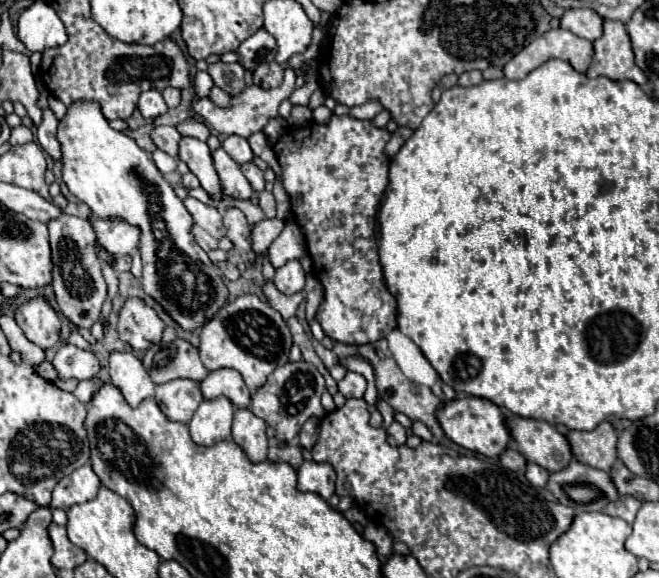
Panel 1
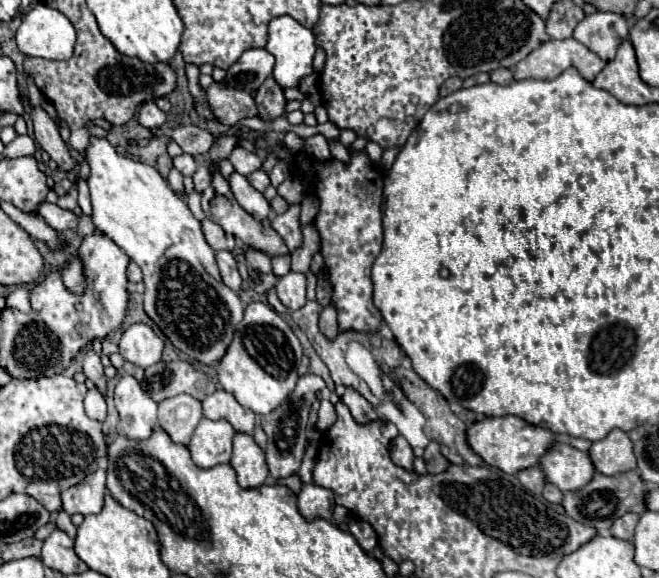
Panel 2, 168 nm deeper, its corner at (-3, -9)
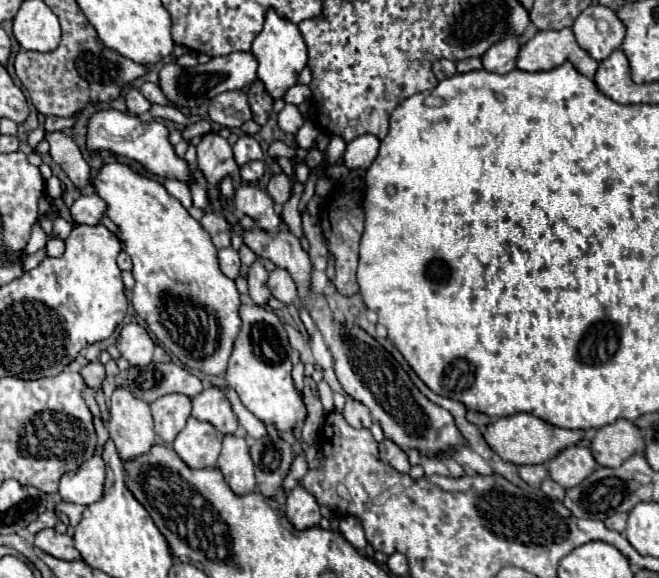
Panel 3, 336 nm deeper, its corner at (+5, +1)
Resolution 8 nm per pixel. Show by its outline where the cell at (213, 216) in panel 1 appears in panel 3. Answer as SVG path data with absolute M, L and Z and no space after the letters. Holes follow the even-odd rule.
M205 212L201 218L201 226L207 230L207 234L211 236L213 244L217 248L225 248L231 246L231 226L227 224L227 220L215 212Z

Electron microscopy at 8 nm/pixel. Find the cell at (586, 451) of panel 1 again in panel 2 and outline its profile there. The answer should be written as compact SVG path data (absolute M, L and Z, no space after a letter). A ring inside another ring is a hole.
M611 430L603 440L593 442L589 456L595 464L595 470L605 476L613 476L637 468L633 442L623 430Z

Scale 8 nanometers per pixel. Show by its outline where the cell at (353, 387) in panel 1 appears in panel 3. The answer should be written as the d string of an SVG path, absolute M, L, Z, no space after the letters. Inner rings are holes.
M347 398L345 408L343 408L343 416L345 416L345 420L347 420L353 428L369 428L369 426L371 426L369 408L365 408L365 404L361 404L359 400Z

